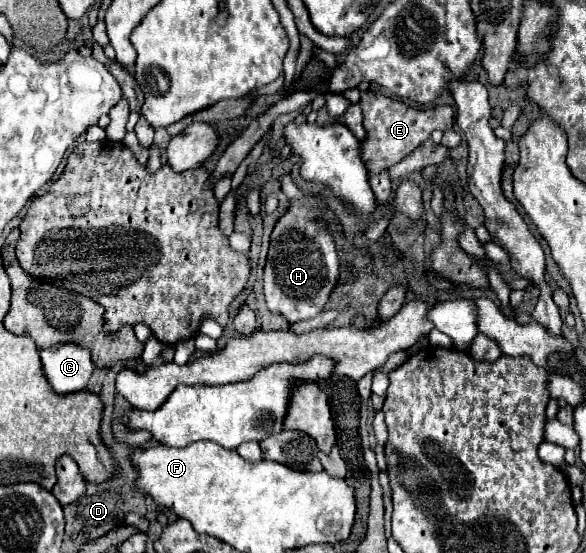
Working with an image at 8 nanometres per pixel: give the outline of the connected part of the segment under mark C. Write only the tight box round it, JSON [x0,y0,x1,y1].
[40,344,94,394]

